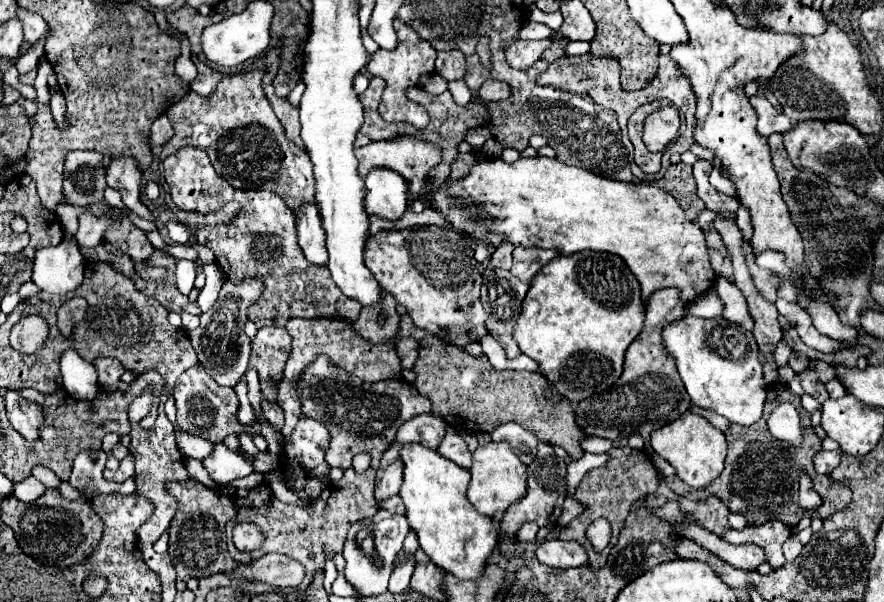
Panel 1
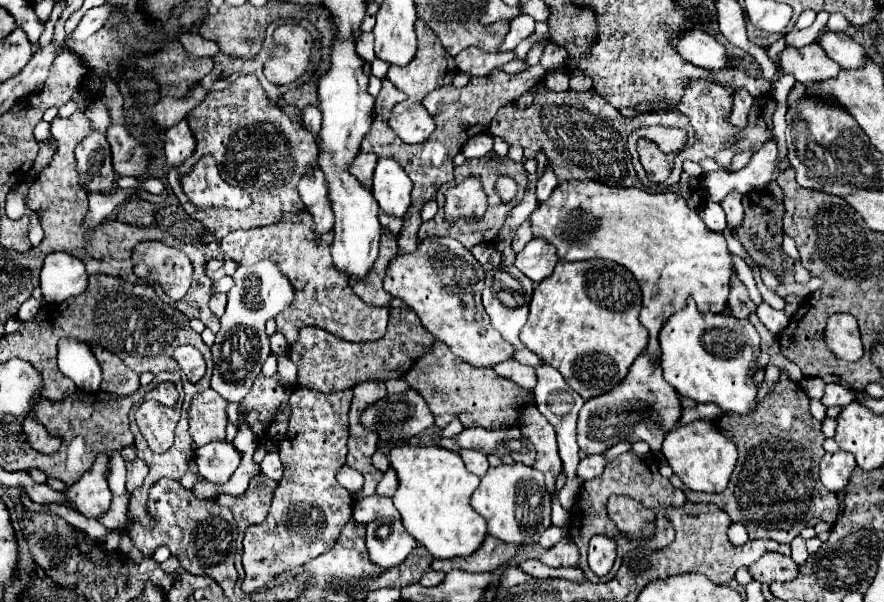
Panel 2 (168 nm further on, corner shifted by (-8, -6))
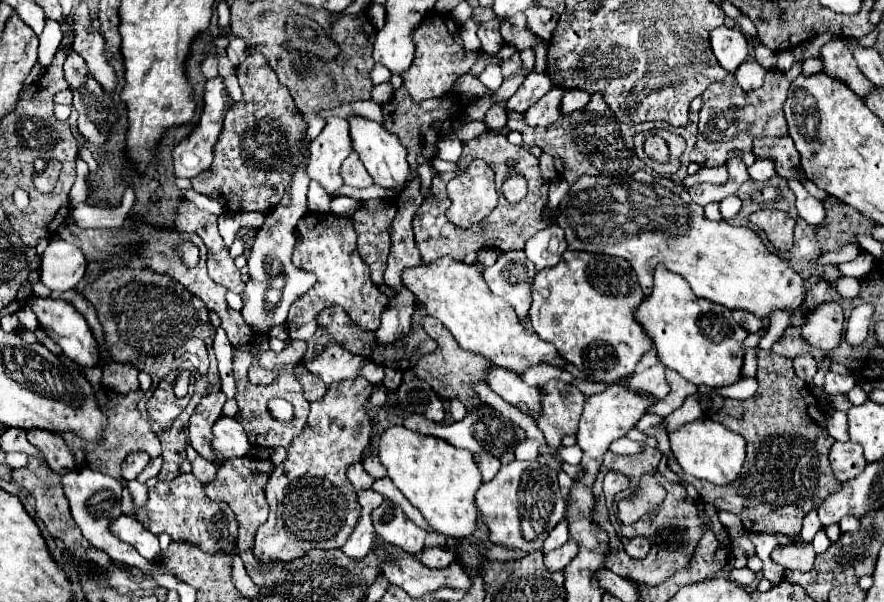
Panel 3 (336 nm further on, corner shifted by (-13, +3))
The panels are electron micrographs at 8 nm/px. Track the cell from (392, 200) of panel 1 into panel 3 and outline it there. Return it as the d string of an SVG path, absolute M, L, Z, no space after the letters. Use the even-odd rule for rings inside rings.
M349 117L349 125L353 129L353 149L361 155L361 161L373 177L375 185L393 189L397 195L401 195L405 191L407 179L411 177L411 171L407 163L407 149L401 145L401 141L397 141L397 135L383 129L381 123L363 117Z

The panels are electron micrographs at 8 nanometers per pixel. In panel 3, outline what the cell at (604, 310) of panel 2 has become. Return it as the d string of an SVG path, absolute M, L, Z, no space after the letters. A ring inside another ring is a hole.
M565 251L565 257L553 269L535 275L529 319L533 331L543 341L553 343L561 357L583 371L589 381L615 383L631 375L637 361L653 345L633 317L641 301L641 285L625 259Z

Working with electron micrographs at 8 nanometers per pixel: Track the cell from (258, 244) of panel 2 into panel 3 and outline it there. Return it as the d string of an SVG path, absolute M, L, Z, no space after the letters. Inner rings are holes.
M309 213L299 221L299 239L293 251L293 265L317 275L317 283L309 293L301 295L289 309L287 329L291 339L309 341L315 335L317 315L327 307L343 307L351 321L367 331L375 331L381 321L381 313L387 309L389 297L383 295L369 279L369 269L357 253L357 235L353 221L337 217L333 213Z

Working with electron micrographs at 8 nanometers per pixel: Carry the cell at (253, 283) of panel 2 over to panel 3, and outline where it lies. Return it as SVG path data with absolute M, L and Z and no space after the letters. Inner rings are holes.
M307 159L295 171L281 203L273 209L273 213L269 217L265 217L265 223L259 229L259 233L253 241L253 247L249 251L249 259L247 259L249 281L245 283L245 291L243 291L245 305L241 309L241 315L245 317L245 323L259 337L269 337L271 327L285 323L287 311L293 305L293 301L299 299L303 293L307 293L315 283L313 273L303 271L303 269L295 269L295 265L291 263L291 255L295 249L295 235L293 233L295 233L299 217L303 217L307 213L309 177L305 173L305 163L307 163Z

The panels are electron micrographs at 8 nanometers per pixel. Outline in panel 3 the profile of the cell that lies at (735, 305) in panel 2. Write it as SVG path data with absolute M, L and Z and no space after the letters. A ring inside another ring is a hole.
M733 311L735 321L739 321L749 333L755 333L761 329L761 319L757 319L757 315L749 313L749 311Z

